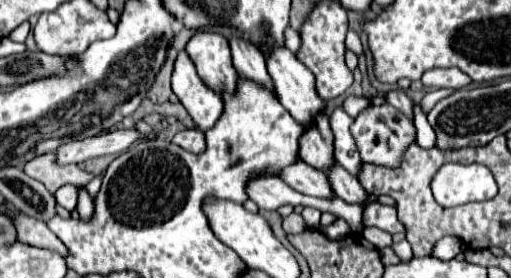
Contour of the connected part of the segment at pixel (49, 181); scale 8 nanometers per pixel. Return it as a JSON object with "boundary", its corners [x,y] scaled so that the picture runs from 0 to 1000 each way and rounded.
{"boundary":[[[106,547],[70,561],[67,576],[59,576],[47,597],[47,619],[67,640],[78,647],[102,698],[125,669],[125,662],[172,662],[184,633],[172,619],[164,619],[160,604],[153,604],[149,590],[133,590],[133,597],[114,597],[106,583]]]}

